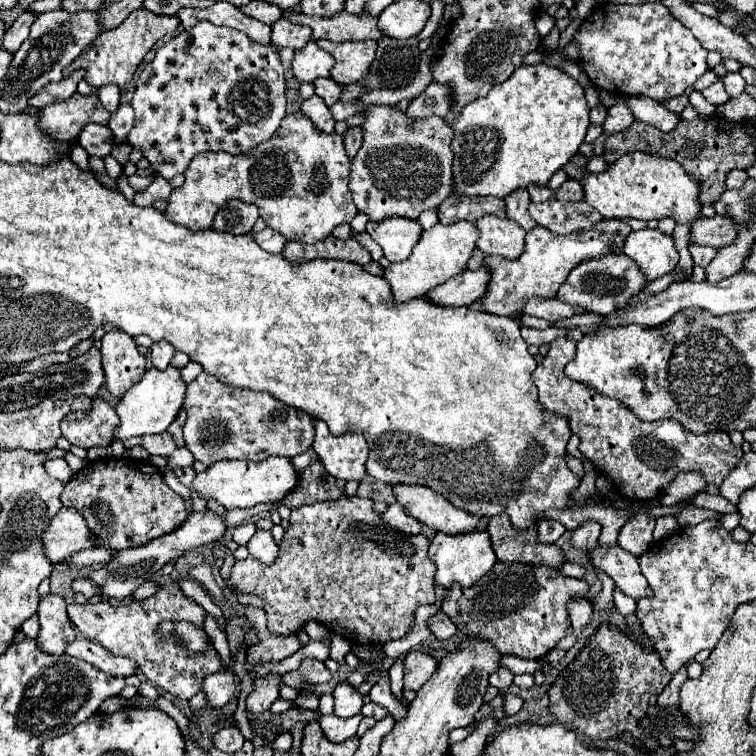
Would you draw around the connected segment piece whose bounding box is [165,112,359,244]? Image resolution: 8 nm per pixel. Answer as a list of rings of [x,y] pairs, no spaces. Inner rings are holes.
[[[299,112],[287,114],[279,130],[267,142],[261,142],[241,156],[229,156],[225,152],[205,152],[195,156],[183,174],[185,184],[171,192],[165,216],[171,222],[177,222],[191,230],[211,228],[219,206],[223,206],[223,202],[227,200],[237,198],[241,202],[255,204],[259,208],[259,216],[267,222],[267,226],[281,232],[287,240],[299,240],[305,244],[317,242],[327,238],[337,224],[349,224],[359,212],[351,200],[349,168],[351,160],[345,154],[343,138],[339,134],[323,134]]]

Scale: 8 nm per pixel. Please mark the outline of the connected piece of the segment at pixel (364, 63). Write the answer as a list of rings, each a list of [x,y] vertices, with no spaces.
[[[317,40],[315,44],[335,58],[335,66],[331,68],[331,78],[337,84],[351,84],[361,80],[369,72],[377,48],[375,40],[341,42],[341,44],[335,44],[331,40]]]

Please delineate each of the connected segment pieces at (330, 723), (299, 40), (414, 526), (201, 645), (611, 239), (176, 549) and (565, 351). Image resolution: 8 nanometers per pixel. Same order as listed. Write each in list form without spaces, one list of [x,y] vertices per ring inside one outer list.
[[[331,714],[331,716],[321,716],[321,718],[319,718],[319,724],[321,724],[321,728],[323,728],[325,738],[337,744],[337,742],[345,742],[347,738],[355,736],[361,718],[363,718],[363,716],[357,714],[357,716],[353,716],[353,718],[343,720],[343,718]]]
[[[281,18],[271,26],[271,44],[273,48],[303,48],[311,40],[311,28],[295,24],[287,18]]]
[[[395,502],[395,504],[391,504],[385,512],[383,512],[383,520],[391,526],[391,528],[395,528],[395,530],[399,530],[399,532],[405,532],[405,534],[421,534],[421,522],[419,520],[415,520],[415,518],[411,518],[405,510],[403,510],[403,506],[399,506],[399,502]]]
[[[163,622],[161,624],[161,634],[171,634],[171,632],[177,632],[183,640],[183,644],[189,648],[189,650],[195,650],[195,652],[201,652],[207,648],[209,644],[209,636],[203,632],[203,628],[197,628],[189,622],[179,622],[179,624],[173,624],[173,622]]]
[[[601,220],[595,230],[579,230],[575,234],[555,234],[547,228],[535,226],[527,232],[527,248],[517,260],[507,260],[501,256],[485,256],[485,266],[491,270],[489,290],[483,296],[485,310],[499,316],[515,318],[521,314],[525,302],[533,296],[555,298],[559,286],[565,282],[567,274],[575,264],[585,260],[595,260],[607,254],[621,254],[623,242],[631,234],[631,226],[623,220]]]
[[[195,512],[187,518],[187,522],[183,522],[183,526],[179,526],[179,530],[173,530],[173,534],[165,534],[163,538],[155,538],[155,542],[147,542],[147,546],[121,550],[119,554],[115,554],[111,558],[111,562],[107,566],[91,568],[87,572],[87,580],[91,580],[101,590],[103,596],[123,600],[123,598],[131,596],[141,584],[153,580],[153,574],[157,574],[167,562],[177,560],[189,548],[197,548],[197,546],[219,540],[223,532],[225,532],[225,518],[221,518],[213,512],[205,512],[205,514]]]
[[[557,338],[551,342],[549,354],[533,372],[533,382],[539,388],[539,402],[547,412],[565,416],[573,434],[581,438],[579,450],[601,472],[613,480],[617,492],[627,500],[653,500],[679,472],[703,472],[709,484],[719,486],[723,478],[737,466],[743,456],[741,446],[735,446],[727,432],[693,434],[677,420],[643,422],[619,400],[597,394],[585,384],[573,382],[563,374],[567,356],[575,356],[575,342]]]

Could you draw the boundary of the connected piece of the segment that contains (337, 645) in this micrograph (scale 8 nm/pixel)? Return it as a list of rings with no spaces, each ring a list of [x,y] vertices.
[[[331,634],[331,638],[333,638],[333,660],[337,660],[339,664],[343,664],[345,662],[345,654],[351,650],[351,644],[345,640],[345,638],[341,638],[339,634]]]

